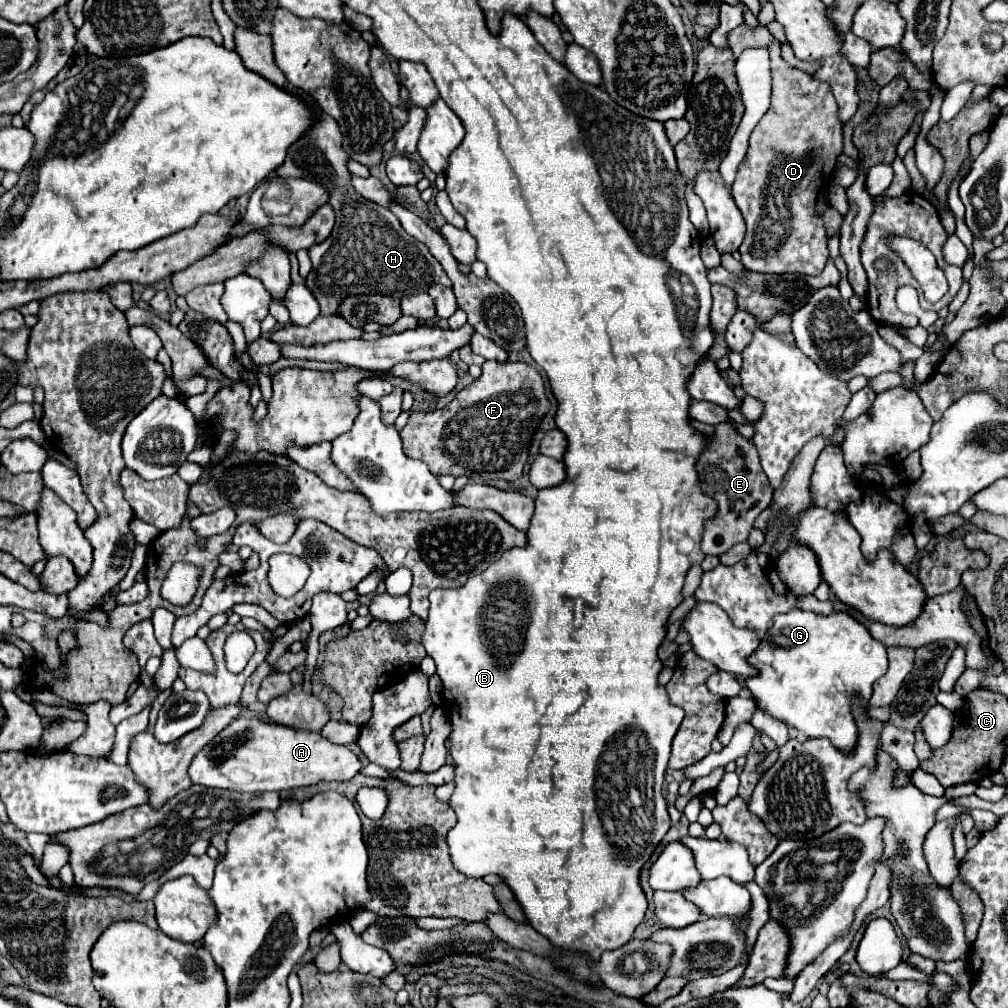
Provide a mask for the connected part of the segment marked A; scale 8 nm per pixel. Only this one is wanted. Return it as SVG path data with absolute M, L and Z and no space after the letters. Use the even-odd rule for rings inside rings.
M238 716L216 736L216 740L198 752L196 760L192 760L188 768L188 774L194 784L208 788L236 792L282 792L300 786L316 786L324 780L350 780L360 772L360 768L360 758L348 746L338 746L320 732L262 722L254 716ZM230 738L232 746L220 746Z

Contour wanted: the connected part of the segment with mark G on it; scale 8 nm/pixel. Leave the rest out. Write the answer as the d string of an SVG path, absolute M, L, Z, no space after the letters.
M790 610L776 616L774 626L768 630L768 638L764 638L754 656L750 656L750 664L754 664L760 674L748 678L746 686L750 688L762 710L806 734L808 738L828 738L838 750L850 756L854 754L854 746L858 744L858 726L854 722L850 698L860 696L862 708L868 706L872 684L888 670L888 656L886 646L874 640L868 628L860 624L852 614L834 610L832 614L822 616L816 612Z

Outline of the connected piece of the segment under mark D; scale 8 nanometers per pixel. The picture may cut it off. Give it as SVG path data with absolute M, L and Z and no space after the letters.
M770 40L768 50L772 60L772 106L752 130L746 158L742 160L732 186L732 198L746 220L746 238L740 246L742 264L746 270L760 274L818 276L830 258L822 214L828 208L824 188L828 188L828 182L832 182L836 158L842 154L842 124L838 122L838 104L830 94L830 86L810 78L810 74L786 64L780 58L778 40Z

